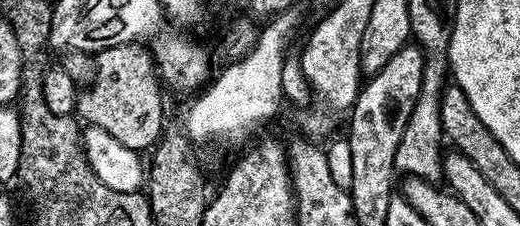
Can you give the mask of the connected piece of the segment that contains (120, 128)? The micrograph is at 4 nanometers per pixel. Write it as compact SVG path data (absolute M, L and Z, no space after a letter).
M139 42L115 44L112 48L103 48L100 52L94 53L96 74L91 84L86 85L80 91L77 109L80 121L86 122L90 126L101 126L101 130L105 130L105 134L113 134L113 138L117 138L117 142L121 142L123 146L129 146L129 150L140 154L154 149L155 145L159 143L159 137L165 131L163 92L159 89L161 77L157 71L154 55L148 49L146 52L142 48L143 46Z

